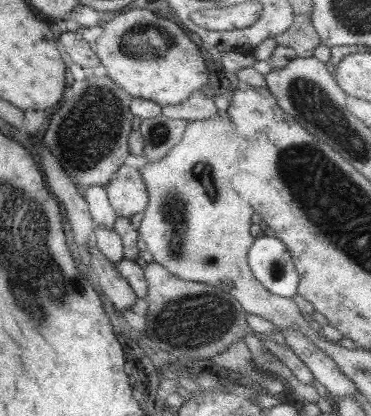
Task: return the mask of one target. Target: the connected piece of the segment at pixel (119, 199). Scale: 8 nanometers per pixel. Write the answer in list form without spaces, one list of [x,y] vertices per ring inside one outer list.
[[[122,164],[103,188],[117,216],[129,218],[143,212],[147,206],[145,183],[139,175],[139,170],[133,166]]]

